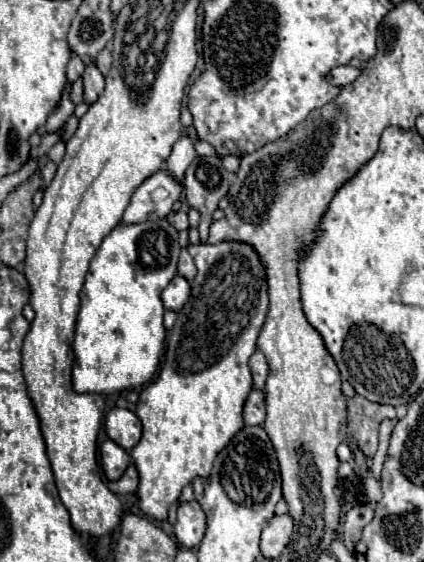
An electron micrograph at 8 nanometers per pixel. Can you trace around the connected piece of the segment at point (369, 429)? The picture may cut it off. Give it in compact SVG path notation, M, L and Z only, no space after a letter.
M359 395L347 401L347 427L365 457L373 457L377 451L379 425L383 419L395 419L391 405L375 405Z

